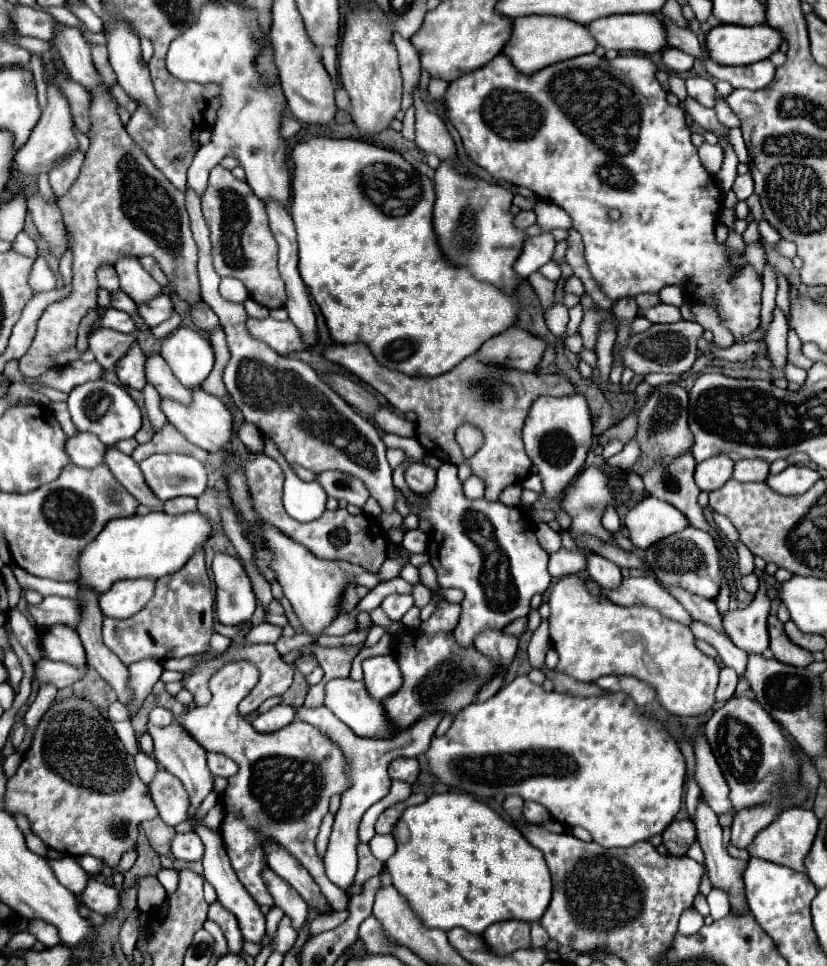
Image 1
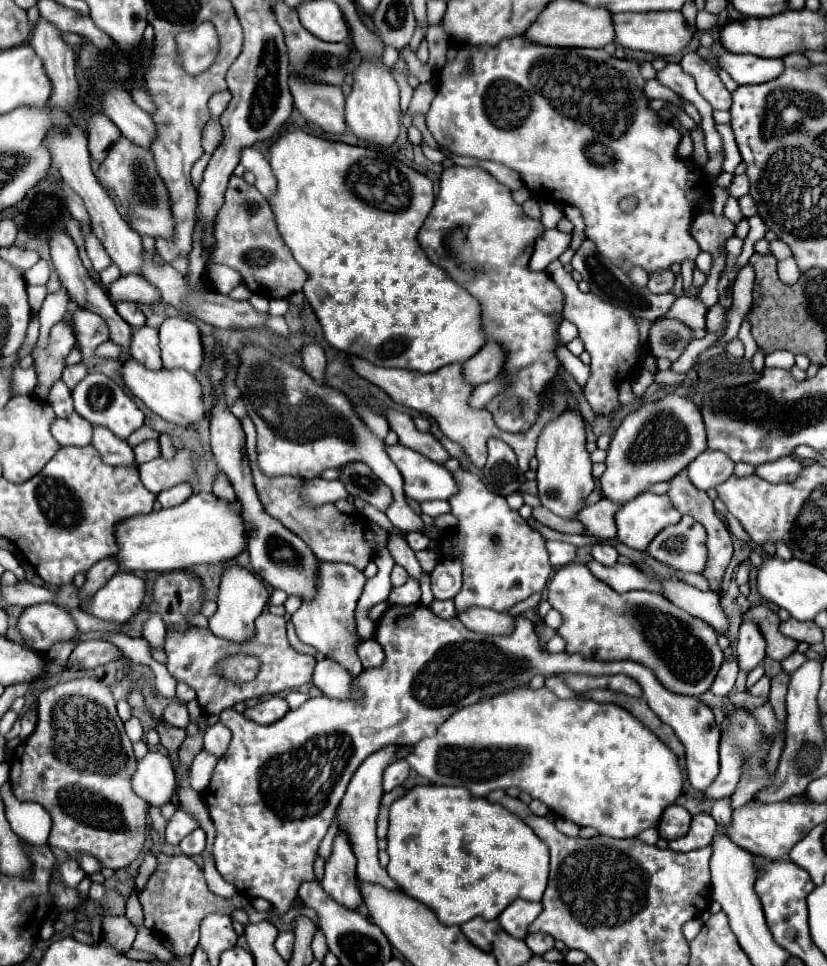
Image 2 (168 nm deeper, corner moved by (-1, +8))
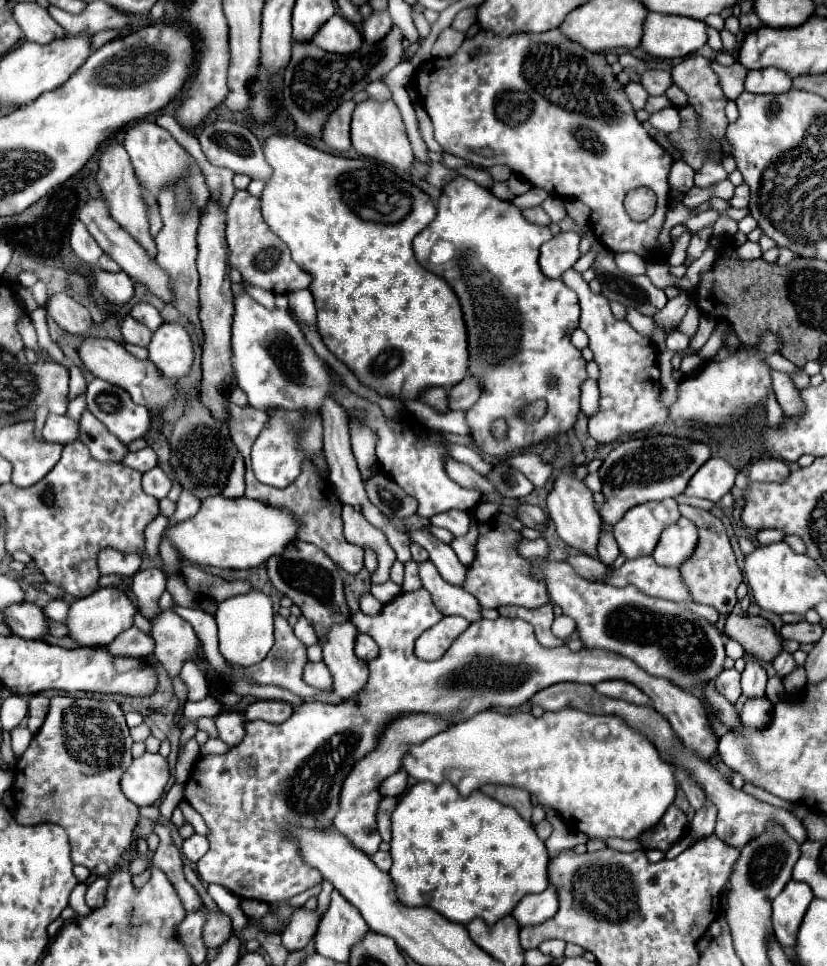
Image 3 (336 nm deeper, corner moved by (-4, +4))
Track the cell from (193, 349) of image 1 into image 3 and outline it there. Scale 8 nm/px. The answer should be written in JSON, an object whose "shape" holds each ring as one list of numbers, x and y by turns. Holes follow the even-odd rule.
{"shape":[[163,323,157,331,153,331,147,351,149,361,155,363,155,367,167,377,179,379,191,369,193,343,179,323]]}

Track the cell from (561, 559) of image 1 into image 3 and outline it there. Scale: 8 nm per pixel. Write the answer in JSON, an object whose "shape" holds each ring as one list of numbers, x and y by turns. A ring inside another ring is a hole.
{"shape":[[521,539,517,543,517,553,523,555,525,559,529,557,547,557,549,555,549,545,545,539]]}

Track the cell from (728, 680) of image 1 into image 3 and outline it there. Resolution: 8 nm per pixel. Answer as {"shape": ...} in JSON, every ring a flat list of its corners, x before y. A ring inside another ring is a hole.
{"shape":[[727,669,727,671,723,671,723,673,717,677,717,681,715,681,717,691,723,693,731,703,735,703,735,701,739,699,739,695,741,695,739,679,741,679,741,675,739,675,737,669]]}

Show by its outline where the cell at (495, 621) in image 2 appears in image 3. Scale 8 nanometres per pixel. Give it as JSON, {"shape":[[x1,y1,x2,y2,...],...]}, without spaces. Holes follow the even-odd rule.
{"shape":[[431,561,419,563,419,577,423,587,431,593,435,607,443,615,461,615,471,623,481,619,477,599,471,593,467,593,463,587,447,583]]}

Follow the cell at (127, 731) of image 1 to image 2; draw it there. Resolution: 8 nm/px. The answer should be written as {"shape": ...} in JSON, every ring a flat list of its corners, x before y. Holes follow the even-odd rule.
{"shape":[[130,717,130,719,124,723,124,727,126,727,126,733,128,733,128,737,130,737,132,743,136,743,136,741,140,741,140,739,144,737,142,725,140,725,140,721,138,721,136,717]]}

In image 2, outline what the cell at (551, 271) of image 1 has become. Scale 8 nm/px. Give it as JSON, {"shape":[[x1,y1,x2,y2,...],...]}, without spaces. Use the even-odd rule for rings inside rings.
{"shape":[[560,261,550,263,546,271,550,273,552,281,564,293,564,319,572,321,578,327,580,339,584,341,584,347,592,357,592,363,590,363,592,375,584,387,584,395,596,413,608,415,620,405,620,401,618,401,620,379,630,377,630,375,634,377,638,371,638,369,632,369,638,365,638,355,636,355,638,339,640,339,638,321,634,315,630,315,630,311,624,311,620,307,614,307,614,305,602,301,598,295,582,293,578,289,578,283,572,279,570,273,564,271]]}

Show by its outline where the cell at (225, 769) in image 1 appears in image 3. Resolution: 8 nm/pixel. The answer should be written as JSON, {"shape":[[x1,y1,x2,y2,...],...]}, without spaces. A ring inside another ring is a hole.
{"shape":[[229,711,229,713,221,713,215,717,217,729,219,729,219,739,223,739,225,743,229,743,231,747,235,747,237,743,243,741,245,737,245,717,239,711]]}

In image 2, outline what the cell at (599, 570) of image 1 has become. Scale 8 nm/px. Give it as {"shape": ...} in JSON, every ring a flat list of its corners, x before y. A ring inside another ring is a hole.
{"shape":[[594,545,592,547,592,557,598,561,598,563,602,563,602,565,606,565,606,567,612,567,616,561,618,561,618,551,612,547,612,545]]}

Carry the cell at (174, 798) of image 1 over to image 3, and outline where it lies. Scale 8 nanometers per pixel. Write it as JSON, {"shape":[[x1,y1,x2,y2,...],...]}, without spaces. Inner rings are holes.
{"shape":[[143,753,133,759,121,777,121,791,139,807,155,805,169,779,169,765,159,753]]}

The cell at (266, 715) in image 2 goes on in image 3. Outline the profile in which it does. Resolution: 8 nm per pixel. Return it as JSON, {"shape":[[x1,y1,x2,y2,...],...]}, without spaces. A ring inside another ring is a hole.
{"shape":[[255,701,243,711,247,721,267,721,267,723,283,723,293,715,293,707,285,701]]}

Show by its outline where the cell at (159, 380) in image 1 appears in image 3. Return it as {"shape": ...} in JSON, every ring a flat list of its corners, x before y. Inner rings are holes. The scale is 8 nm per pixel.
{"shape":[[125,315,125,317,123,317,121,333,123,333,125,343,139,345,139,347,147,347,147,343,151,341,151,335,153,335,143,323,139,323,137,319,133,319,131,315]]}

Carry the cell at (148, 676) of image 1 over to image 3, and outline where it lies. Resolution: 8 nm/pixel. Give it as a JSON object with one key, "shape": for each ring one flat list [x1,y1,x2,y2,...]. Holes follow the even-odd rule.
{"shape":[[143,569,133,577,133,593,137,595,141,613,147,619,153,619,159,613,157,599,165,591,165,583,167,577,159,569]]}

